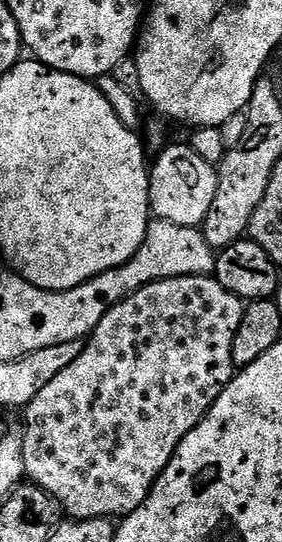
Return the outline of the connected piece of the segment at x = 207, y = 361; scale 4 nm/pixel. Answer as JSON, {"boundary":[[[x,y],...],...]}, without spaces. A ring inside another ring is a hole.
{"boundary":[[[195,274],[186,278],[168,278],[152,282],[133,294],[128,294],[122,302],[111,307],[89,335],[83,352],[79,352],[72,364],[63,368],[63,372],[59,372],[59,376],[55,376],[55,380],[51,380],[51,384],[47,384],[47,388],[43,388],[43,392],[39,392],[39,396],[35,396],[35,400],[31,400],[28,406],[24,407],[25,430],[23,429],[21,434],[21,459],[25,465],[25,478],[32,485],[43,488],[43,492],[50,494],[60,504],[62,511],[73,520],[120,520],[135,512],[135,508],[139,508],[139,504],[147,500],[151,488],[157,483],[157,477],[175,456],[175,448],[179,448],[183,436],[187,436],[187,432],[191,432],[191,428],[195,428],[195,424],[203,420],[211,404],[215,404],[223,388],[227,388],[227,384],[232,380],[235,367],[231,356],[231,344],[235,344],[235,332],[239,332],[239,320],[243,320],[245,308],[246,303],[243,299],[227,292],[227,288],[223,288],[223,284],[219,284],[216,277]]]}

